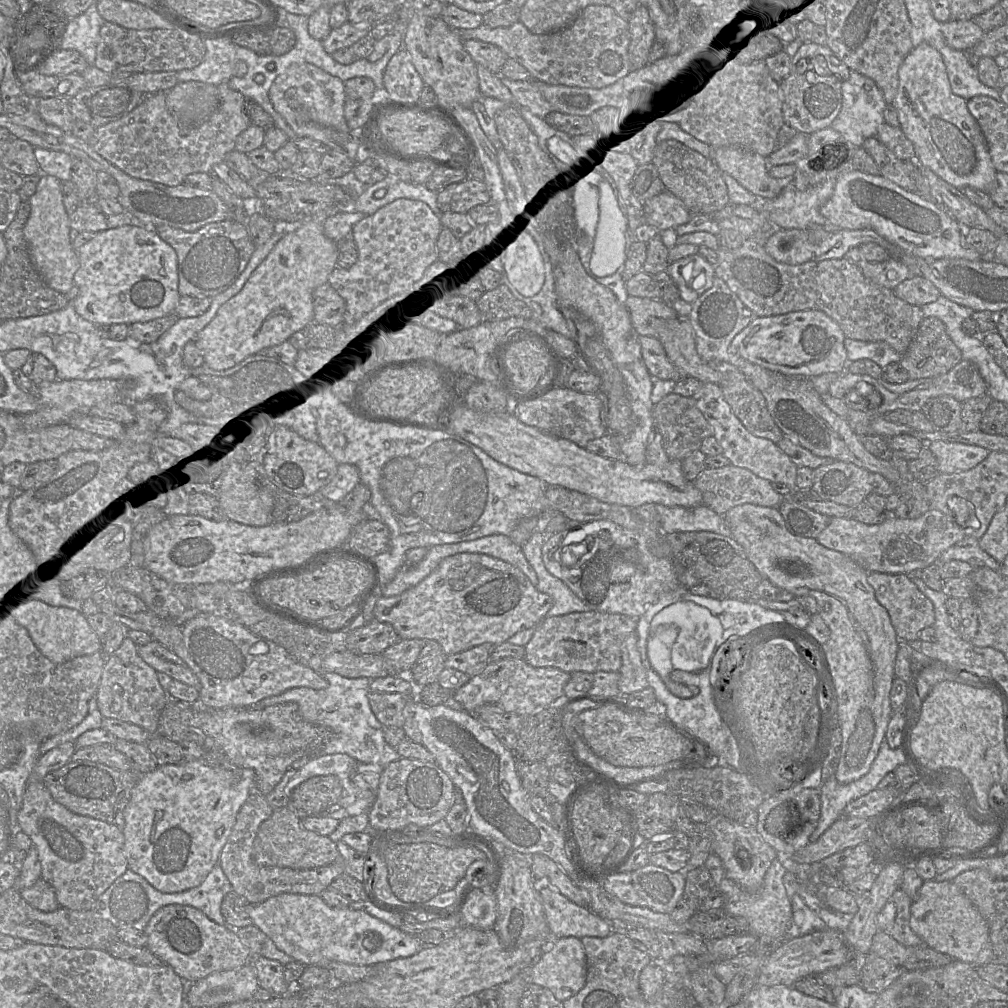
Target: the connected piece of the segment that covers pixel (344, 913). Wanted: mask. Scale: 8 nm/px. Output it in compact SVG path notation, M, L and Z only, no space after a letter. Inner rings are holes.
M279 894L250 905L249 915L280 950L305 966L332 961L373 965L407 958L424 948L417 936L409 935L365 911L330 907L321 895Z

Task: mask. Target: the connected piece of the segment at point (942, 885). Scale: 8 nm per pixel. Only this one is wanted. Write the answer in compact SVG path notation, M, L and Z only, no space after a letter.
M924 881L918 898L911 906L910 927L923 943L961 962L980 966L994 961L994 953L990 941L989 925L978 908L959 889L953 881Z

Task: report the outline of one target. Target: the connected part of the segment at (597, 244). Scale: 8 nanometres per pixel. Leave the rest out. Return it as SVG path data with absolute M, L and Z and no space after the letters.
M604 183L599 189L599 220L594 238L594 246L590 259L590 270L597 277L614 274L626 262L626 237L628 229L627 217L619 207L617 197L611 185Z

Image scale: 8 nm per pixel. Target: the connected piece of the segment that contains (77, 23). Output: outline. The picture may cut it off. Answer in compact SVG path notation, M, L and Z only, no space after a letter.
M92 3L85 12L69 19L59 48L77 50L89 65L94 65L99 32L104 23L97 4Z

